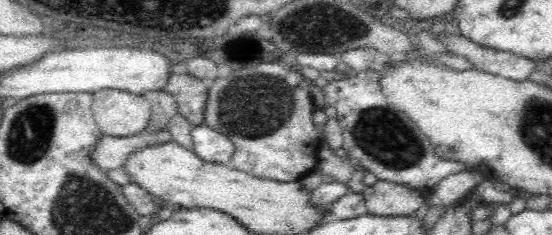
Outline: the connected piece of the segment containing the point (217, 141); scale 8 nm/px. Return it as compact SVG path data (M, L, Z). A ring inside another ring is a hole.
M205 124L194 126L191 131L191 149L202 161L229 164L235 146L229 138Z

